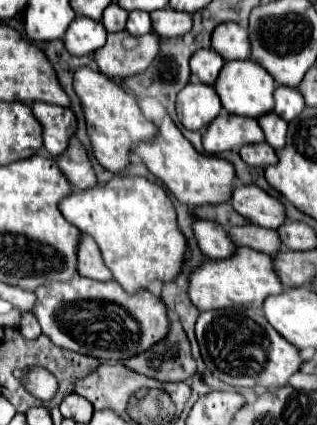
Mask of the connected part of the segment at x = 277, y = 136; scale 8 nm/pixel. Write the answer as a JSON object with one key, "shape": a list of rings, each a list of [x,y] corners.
{"shape":[[[267,113],[267,115],[261,115],[259,119],[259,125],[265,133],[265,141],[271,143],[271,147],[275,149],[281,149],[283,143],[285,143],[285,133],[287,133],[287,121],[281,119],[277,113]]]}

